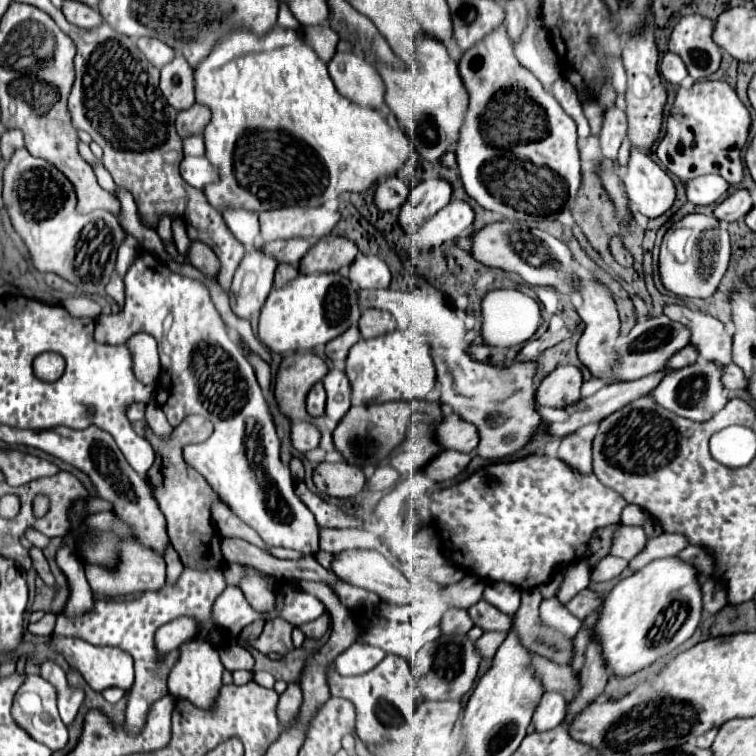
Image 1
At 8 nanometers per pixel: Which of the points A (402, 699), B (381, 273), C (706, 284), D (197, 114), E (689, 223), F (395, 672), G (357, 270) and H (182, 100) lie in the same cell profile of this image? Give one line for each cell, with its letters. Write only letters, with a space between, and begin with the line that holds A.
A F
B G
C E
D
H

